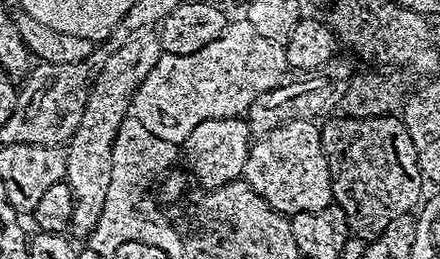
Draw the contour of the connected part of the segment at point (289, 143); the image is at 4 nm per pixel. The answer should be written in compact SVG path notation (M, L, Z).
M309 121L284 123L279 129L260 136L250 146L249 156L243 165L244 182L262 202L277 213L282 213L281 211L296 213L306 210L305 198L309 195L309 179L305 176L305 163L326 162L318 124L305 122Z

